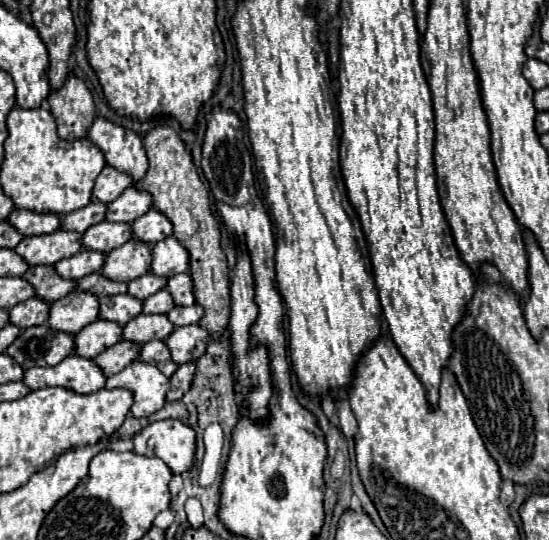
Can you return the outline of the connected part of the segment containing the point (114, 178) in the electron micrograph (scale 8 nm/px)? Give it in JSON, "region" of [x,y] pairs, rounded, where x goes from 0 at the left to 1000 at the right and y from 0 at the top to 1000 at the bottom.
{"region":[[[189,307],[168,348],[168,374],[200,378],[237,344],[240,344],[240,330],[233,322],[211,315],[204,307]]]}

